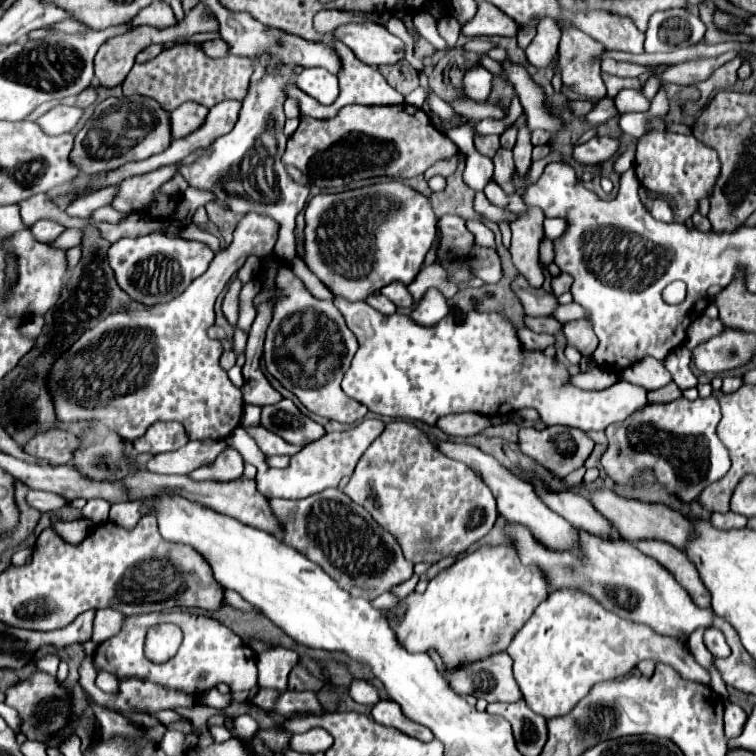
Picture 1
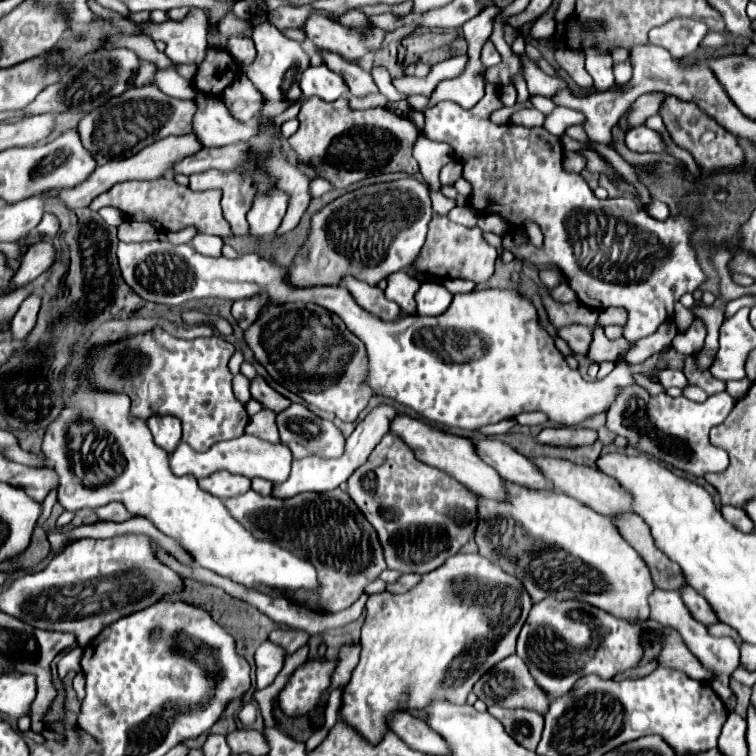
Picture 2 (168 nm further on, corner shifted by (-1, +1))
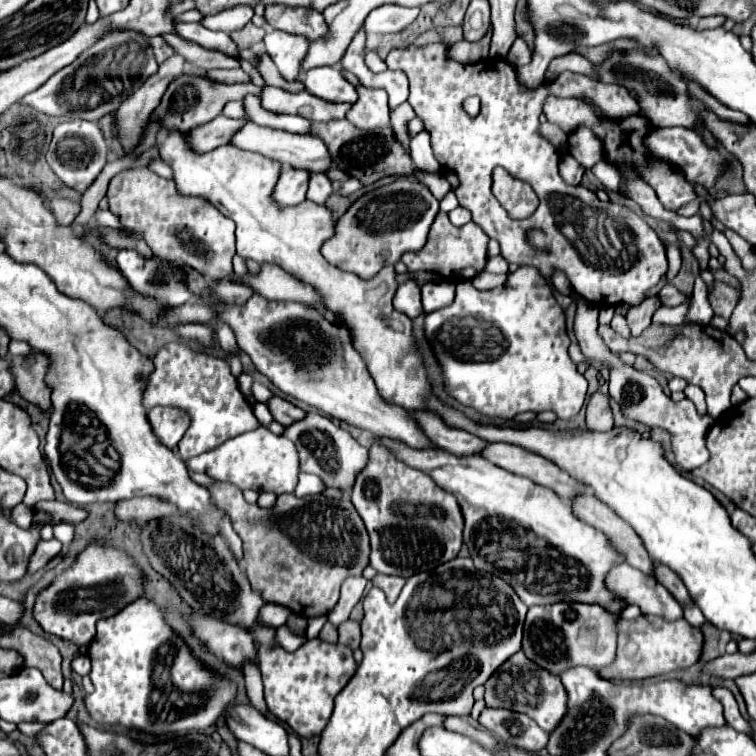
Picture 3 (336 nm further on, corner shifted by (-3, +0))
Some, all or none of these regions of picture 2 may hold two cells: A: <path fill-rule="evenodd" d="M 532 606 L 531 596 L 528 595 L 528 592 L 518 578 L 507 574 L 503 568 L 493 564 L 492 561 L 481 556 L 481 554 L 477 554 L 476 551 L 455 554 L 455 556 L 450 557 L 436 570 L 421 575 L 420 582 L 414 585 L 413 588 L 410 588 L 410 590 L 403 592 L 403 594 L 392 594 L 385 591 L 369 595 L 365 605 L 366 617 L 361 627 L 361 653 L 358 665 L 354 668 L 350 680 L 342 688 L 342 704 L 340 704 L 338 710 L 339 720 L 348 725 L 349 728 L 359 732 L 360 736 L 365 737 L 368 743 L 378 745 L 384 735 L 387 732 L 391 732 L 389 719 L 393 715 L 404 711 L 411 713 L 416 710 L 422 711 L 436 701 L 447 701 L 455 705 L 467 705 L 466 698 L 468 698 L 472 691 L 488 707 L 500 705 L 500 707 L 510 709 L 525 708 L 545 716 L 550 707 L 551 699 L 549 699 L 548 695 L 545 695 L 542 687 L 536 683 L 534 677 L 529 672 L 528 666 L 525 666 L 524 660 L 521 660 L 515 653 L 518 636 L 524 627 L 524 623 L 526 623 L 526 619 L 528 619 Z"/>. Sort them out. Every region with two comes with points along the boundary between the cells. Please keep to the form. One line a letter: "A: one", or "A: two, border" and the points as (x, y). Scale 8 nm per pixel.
A: two, border (514, 653), (507, 655), (488, 669), (472, 687), (473, 690)

